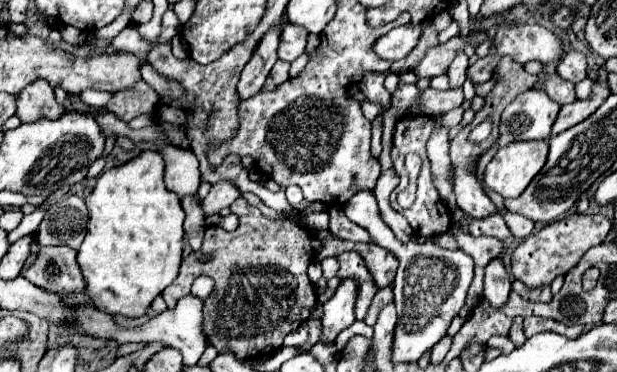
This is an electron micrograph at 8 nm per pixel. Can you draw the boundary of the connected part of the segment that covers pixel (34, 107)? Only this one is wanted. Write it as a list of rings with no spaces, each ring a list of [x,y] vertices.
[[[33,82],[21,90],[17,96],[17,118],[27,124],[27,122],[37,122],[41,118],[57,120],[63,114],[63,106],[55,102],[53,88],[47,82]]]

